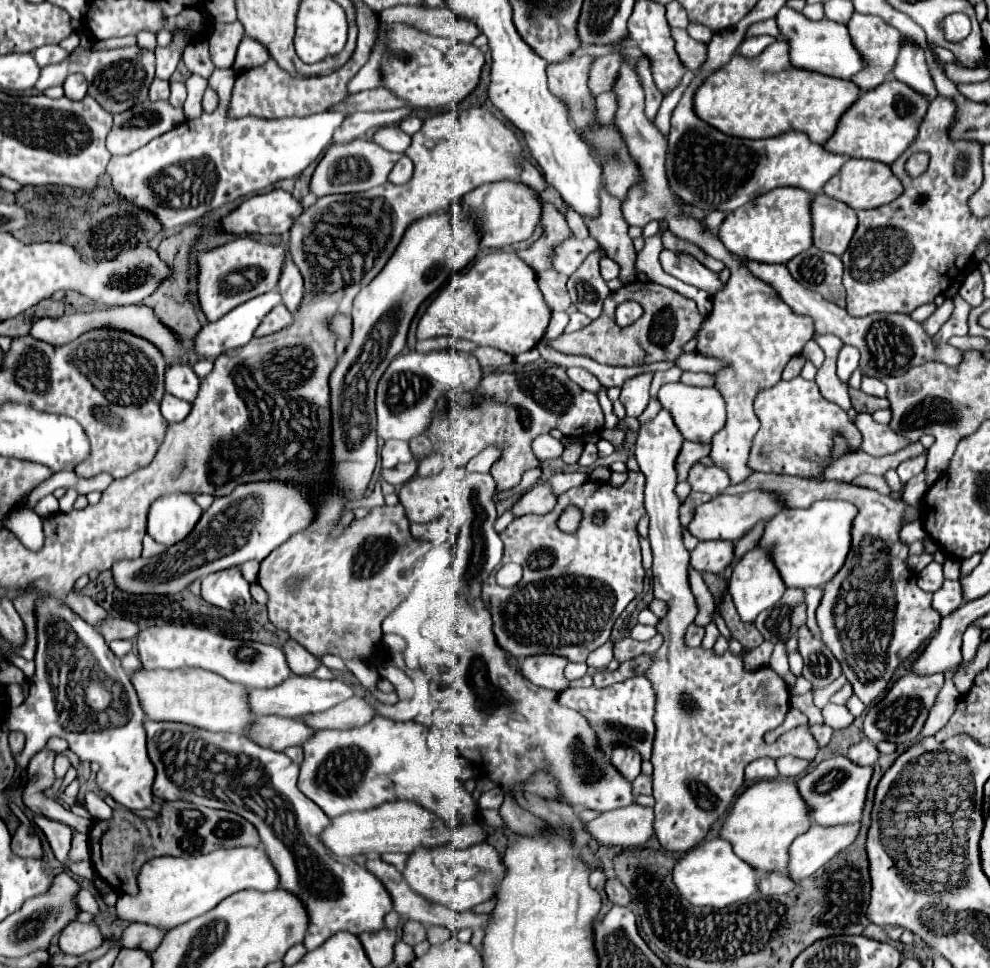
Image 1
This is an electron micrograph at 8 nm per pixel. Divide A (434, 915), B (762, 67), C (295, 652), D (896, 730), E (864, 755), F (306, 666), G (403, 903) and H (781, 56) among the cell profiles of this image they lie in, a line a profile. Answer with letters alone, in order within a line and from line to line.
A G
B H
C F
D
E

